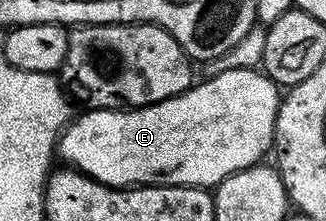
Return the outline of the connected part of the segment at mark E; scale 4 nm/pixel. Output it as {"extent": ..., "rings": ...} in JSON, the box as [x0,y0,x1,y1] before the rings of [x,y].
{"extent":[59,68,281,190],"rings":[[[227,68],[209,77],[174,98],[144,108],[84,110],[61,132],[59,159],[112,188],[191,186],[208,190],[235,172],[259,165],[274,144],[281,89],[256,68]]]}

